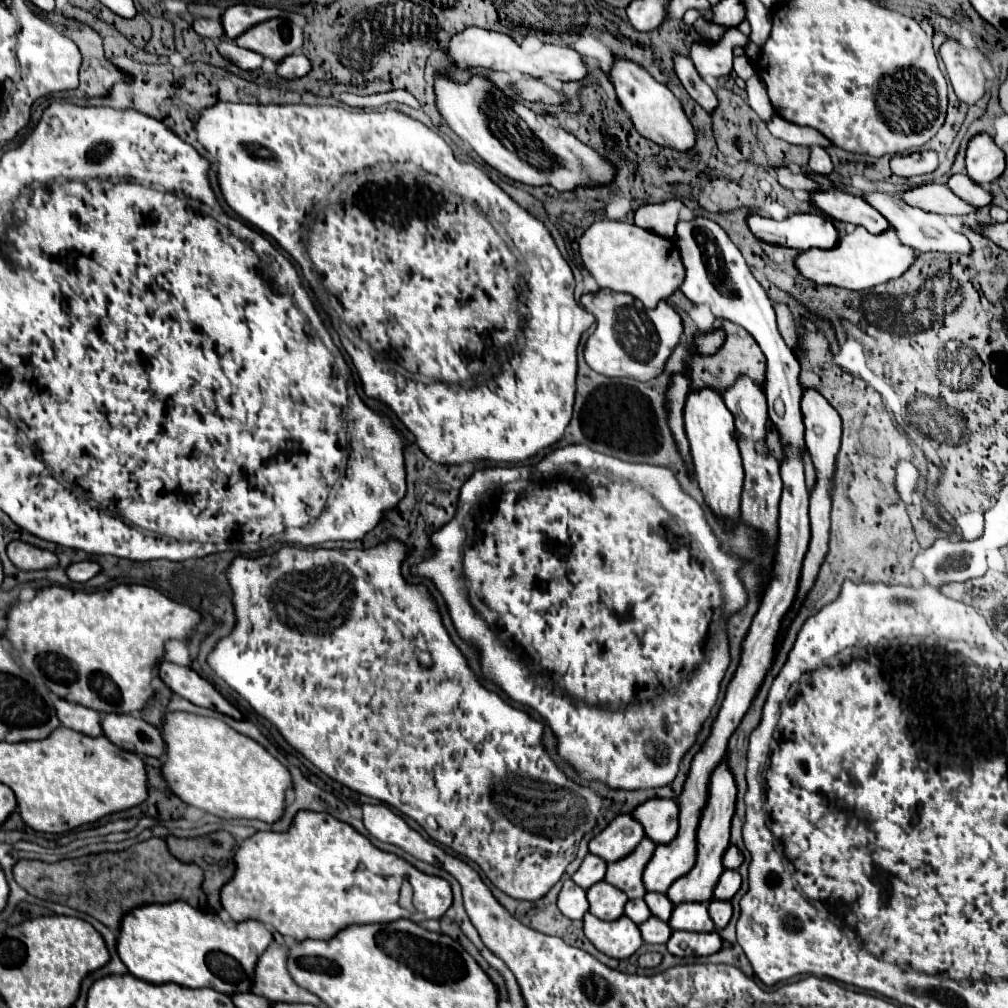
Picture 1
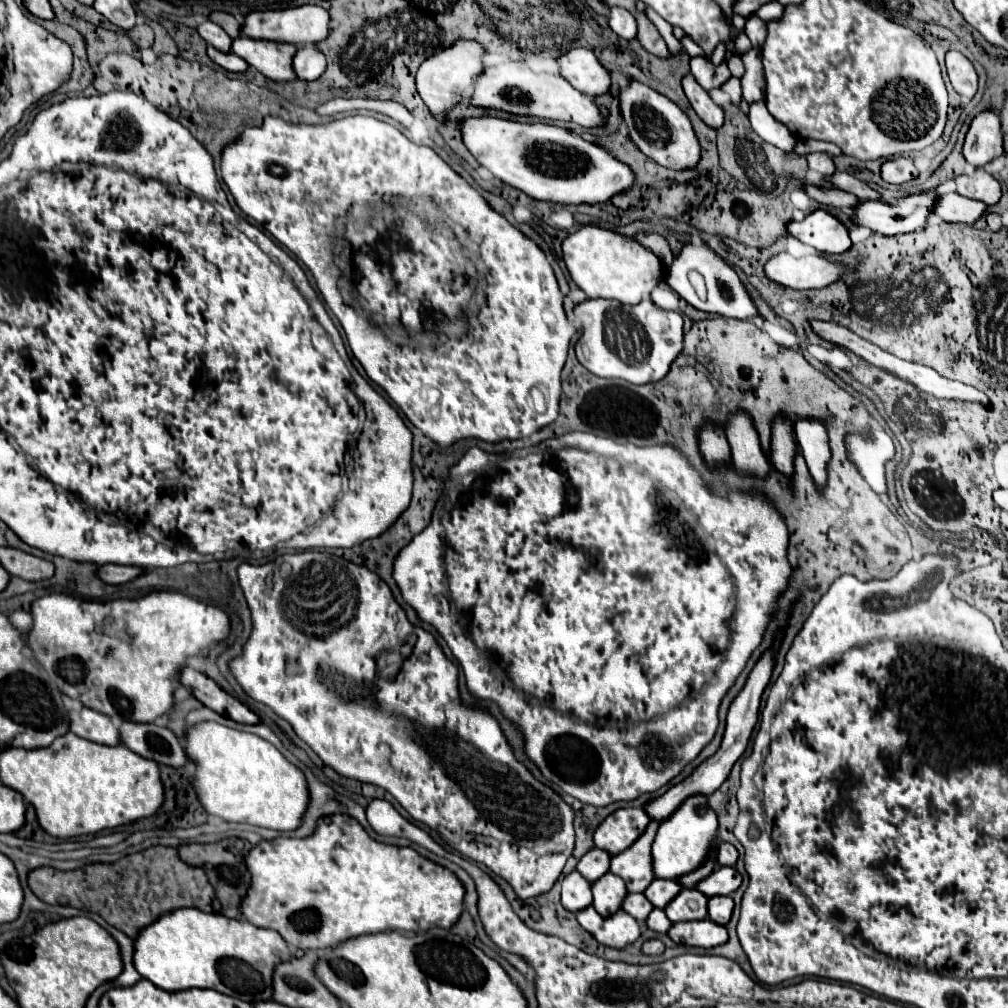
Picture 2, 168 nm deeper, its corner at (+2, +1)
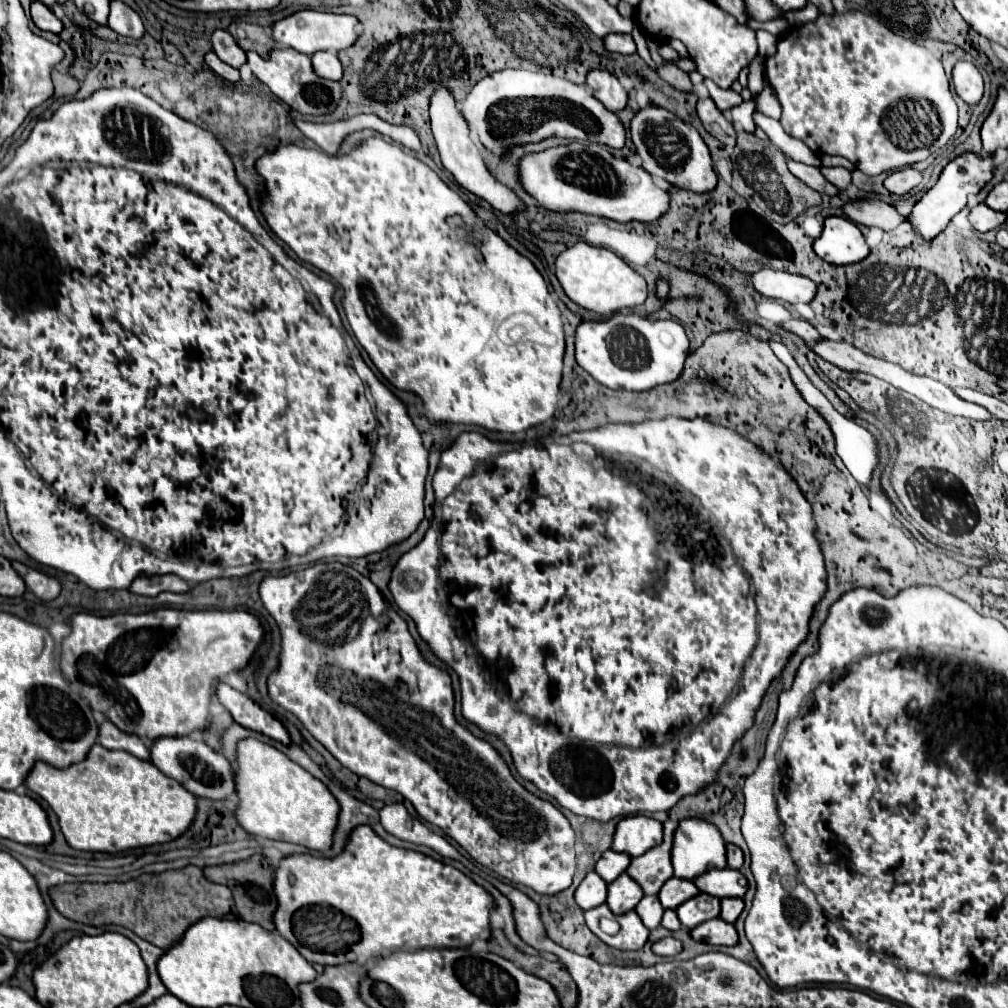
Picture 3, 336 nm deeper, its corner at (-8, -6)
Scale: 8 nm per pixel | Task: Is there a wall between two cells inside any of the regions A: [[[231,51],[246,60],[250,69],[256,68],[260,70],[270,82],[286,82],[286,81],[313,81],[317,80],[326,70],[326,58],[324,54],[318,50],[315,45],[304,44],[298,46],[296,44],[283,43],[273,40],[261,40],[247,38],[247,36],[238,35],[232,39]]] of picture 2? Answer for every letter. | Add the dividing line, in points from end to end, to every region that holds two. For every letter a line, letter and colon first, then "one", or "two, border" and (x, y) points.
A: two, border (299, 46), (292, 58), (292, 68), (297, 79)

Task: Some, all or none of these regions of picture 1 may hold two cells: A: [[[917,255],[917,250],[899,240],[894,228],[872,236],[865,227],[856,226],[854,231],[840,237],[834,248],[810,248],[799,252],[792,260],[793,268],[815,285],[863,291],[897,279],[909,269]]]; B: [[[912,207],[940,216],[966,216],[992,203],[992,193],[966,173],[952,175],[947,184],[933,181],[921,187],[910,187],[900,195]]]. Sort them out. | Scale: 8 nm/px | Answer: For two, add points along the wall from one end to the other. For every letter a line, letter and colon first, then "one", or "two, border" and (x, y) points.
A: one
B: two, border (947, 184), (958, 196), (976, 208)

